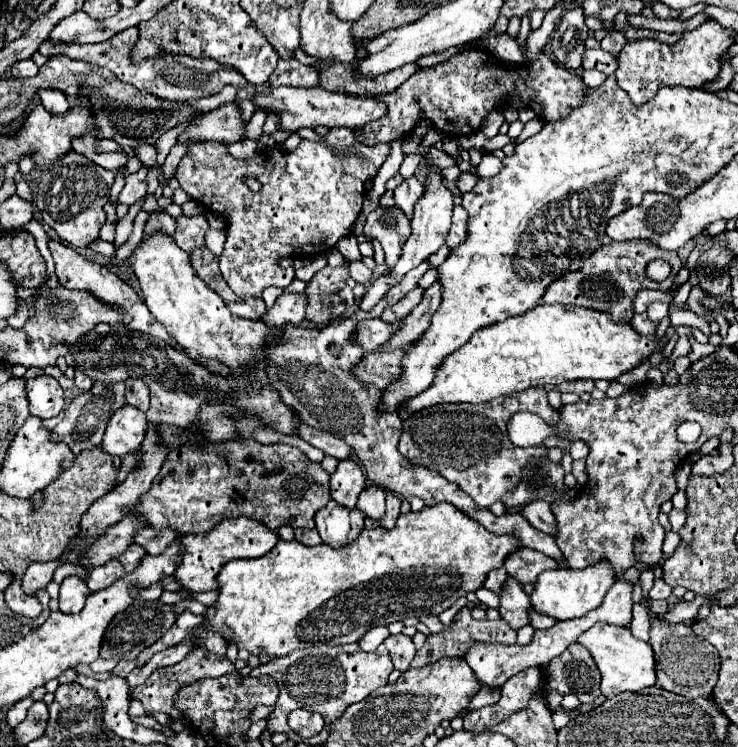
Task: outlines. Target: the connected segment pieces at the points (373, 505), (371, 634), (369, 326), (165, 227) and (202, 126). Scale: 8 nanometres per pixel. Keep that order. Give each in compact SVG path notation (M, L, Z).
M369 484L361 492L357 508L361 508L361 512L365 514L365 518L369 518L369 520L381 520L381 516L385 514L385 490L381 486Z
M377 626L377 628L369 630L369 632L359 640L359 646L361 646L361 650L365 650L365 652L373 652L379 644L385 642L387 636L389 636L389 630L387 630L385 626Z
M373 318L373 320L363 320L357 326L357 340L361 342L361 346L365 350L369 348L381 348L385 340L389 340L391 334L397 332L397 328L403 324L403 320L397 320L393 324L385 324L381 318Z
M153 212L145 224L145 236L151 236L153 232L165 232L165 234L173 236L175 220L165 212Z
M237 102L223 104L213 112L205 114L199 122L189 126L181 136L179 142L185 140L217 140L221 144L241 142L245 138L247 122L241 118L241 110Z

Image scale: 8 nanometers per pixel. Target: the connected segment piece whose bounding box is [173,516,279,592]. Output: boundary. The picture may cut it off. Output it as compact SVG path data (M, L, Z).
M239 516L239 518L225 518L207 534L189 534L181 536L181 562L175 570L175 580L191 592L209 592L217 590L215 576L221 566L235 558L261 558L265 556L275 544L279 542L277 532L261 526L257 520Z

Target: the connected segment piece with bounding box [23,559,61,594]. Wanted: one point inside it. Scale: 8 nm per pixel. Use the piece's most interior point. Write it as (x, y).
(38, 575)

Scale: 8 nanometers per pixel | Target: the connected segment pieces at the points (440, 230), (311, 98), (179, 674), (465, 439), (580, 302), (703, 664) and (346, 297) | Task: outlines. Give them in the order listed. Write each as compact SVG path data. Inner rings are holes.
M429 168L427 174L425 174L425 192L423 196L417 200L415 204L415 212L413 212L413 220L411 220L411 228L413 228L413 234L411 238L405 242L405 248L401 252L401 258L399 262L391 268L391 274L389 276L383 276L383 278L377 278L373 280L373 284L369 286L369 290L365 292L363 300L361 300L361 310L371 310L377 300L381 300L381 296L395 284L403 278L403 274L407 274L409 270L413 270L417 264L421 264L427 256L435 254L443 244L445 244L445 236L449 232L449 226L451 226L451 210L453 210L453 192L443 184L445 176L437 170L437 168Z
M321 86L317 88L265 88L255 96L255 104L263 110L277 110L281 114L281 130L295 132L299 126L345 126L345 128L361 128L373 120L379 120L387 112L387 104L377 96L355 96L347 92L331 92Z
M195 648L193 652L189 652L181 662L177 662L175 666L167 666L167 668L157 668L149 680L141 686L135 686L131 688L131 698L133 700L139 700L143 706L145 706L145 712L147 714L157 714L157 712L165 712L169 716L173 716L175 720L179 720L185 728L191 728L189 720L185 714L181 714L181 710L175 706L175 696L177 692L195 682L195 680L201 680L201 678L215 678L215 676L223 676L227 672L235 672L235 666L227 660L227 658L219 658L217 654L205 650L205 648Z
M529 388L521 394L495 398L481 404L439 404L415 412L403 420L403 434L399 452L413 464L437 470L445 480L455 482L481 508L489 508L501 500L505 492L513 492L521 482L523 468L537 458L547 456L545 446L519 448L507 436L509 416L517 412L531 412L541 416L547 424L557 424L559 410L547 402L545 388Z
M627 240L627 242L611 242L607 246L601 246L589 256L577 272L569 272L561 278L557 278L553 284L549 284L545 296L541 296L541 304L573 304L583 308L593 308L609 314L617 322L629 322L633 318L633 300L641 288L659 288L669 290L683 268L683 262L679 260L677 252L661 252L657 244L649 244L649 240ZM663 258L671 264L671 274L665 282L657 284L651 282L645 276L647 262Z
M645 596L641 604L649 612L651 620L651 638L649 644L655 652L655 672L657 672L657 686L677 692L685 698L697 698L697 696L709 696L713 692L713 686L717 682L719 674L719 654L715 646L711 646L707 640L701 640L695 636L689 624L665 624L665 620L659 618L649 608L651 598Z
M343 264L339 268L325 266L319 270L309 286L305 288L309 304L307 304L307 320L317 326L325 326L331 320L341 318L353 306L353 292L347 288L349 266Z

